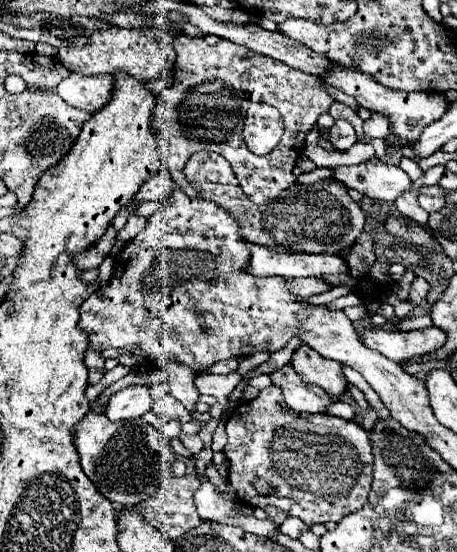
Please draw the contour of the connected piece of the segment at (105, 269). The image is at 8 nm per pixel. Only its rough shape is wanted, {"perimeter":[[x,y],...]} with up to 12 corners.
{"perimeter":[[113,259],[99,265],[95,283],[109,281],[113,275]]}

